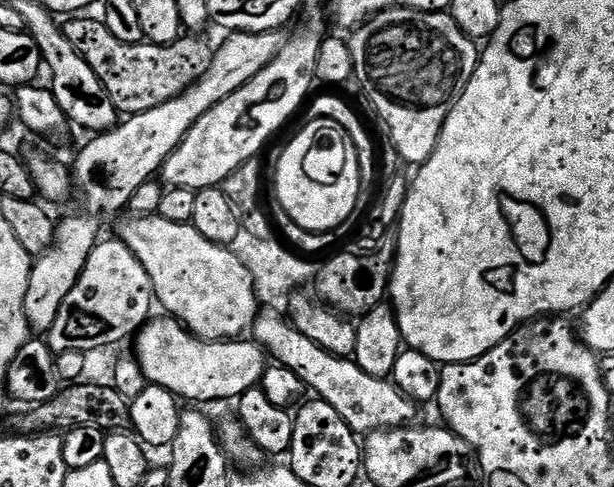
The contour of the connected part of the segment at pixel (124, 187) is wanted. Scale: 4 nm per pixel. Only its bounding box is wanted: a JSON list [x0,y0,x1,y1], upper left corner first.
[25,29,285,335]

